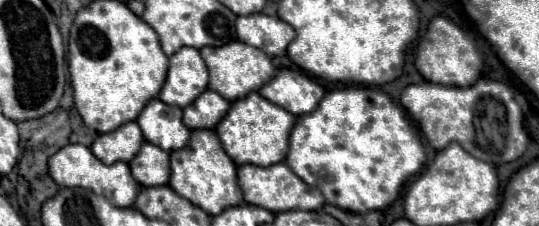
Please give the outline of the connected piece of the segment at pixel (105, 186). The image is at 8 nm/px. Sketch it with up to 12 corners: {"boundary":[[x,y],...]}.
{"boundary":[[82,144],[50,158],[60,188],[86,188],[130,208],[140,184],[126,162],[102,164]]}

